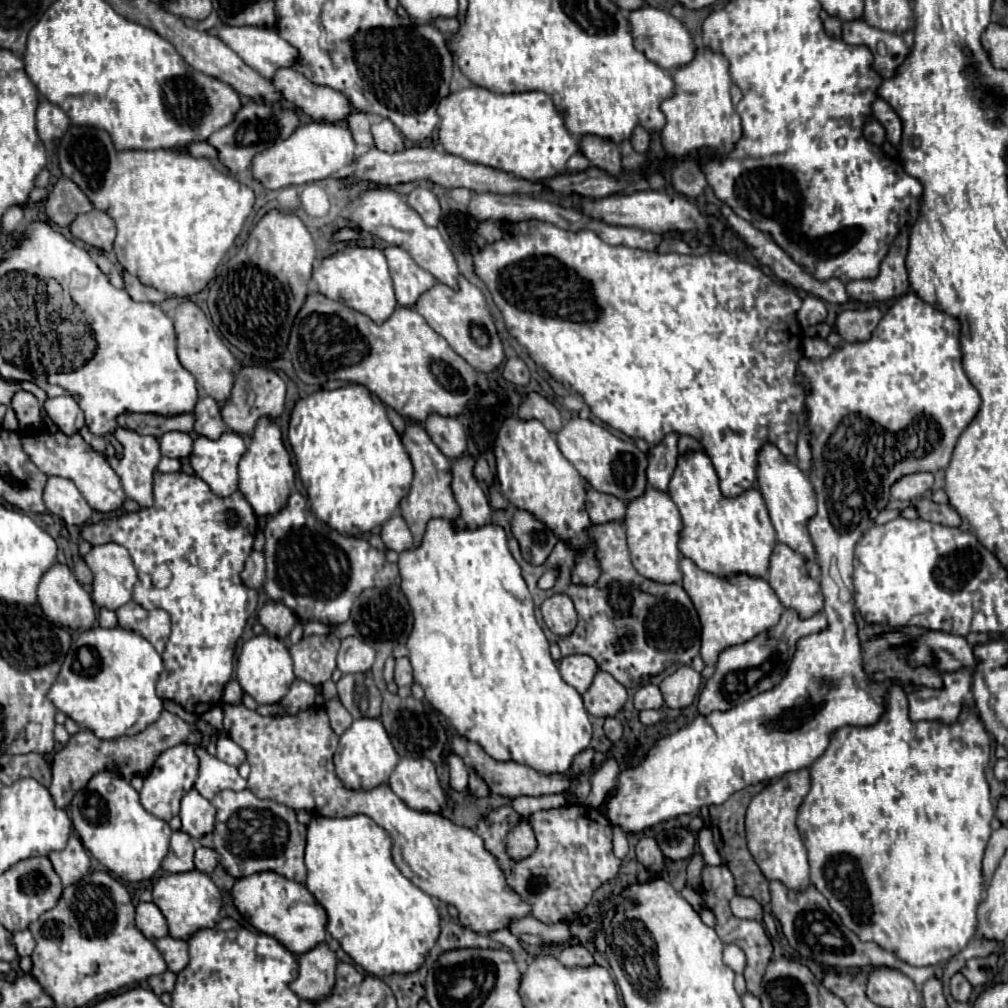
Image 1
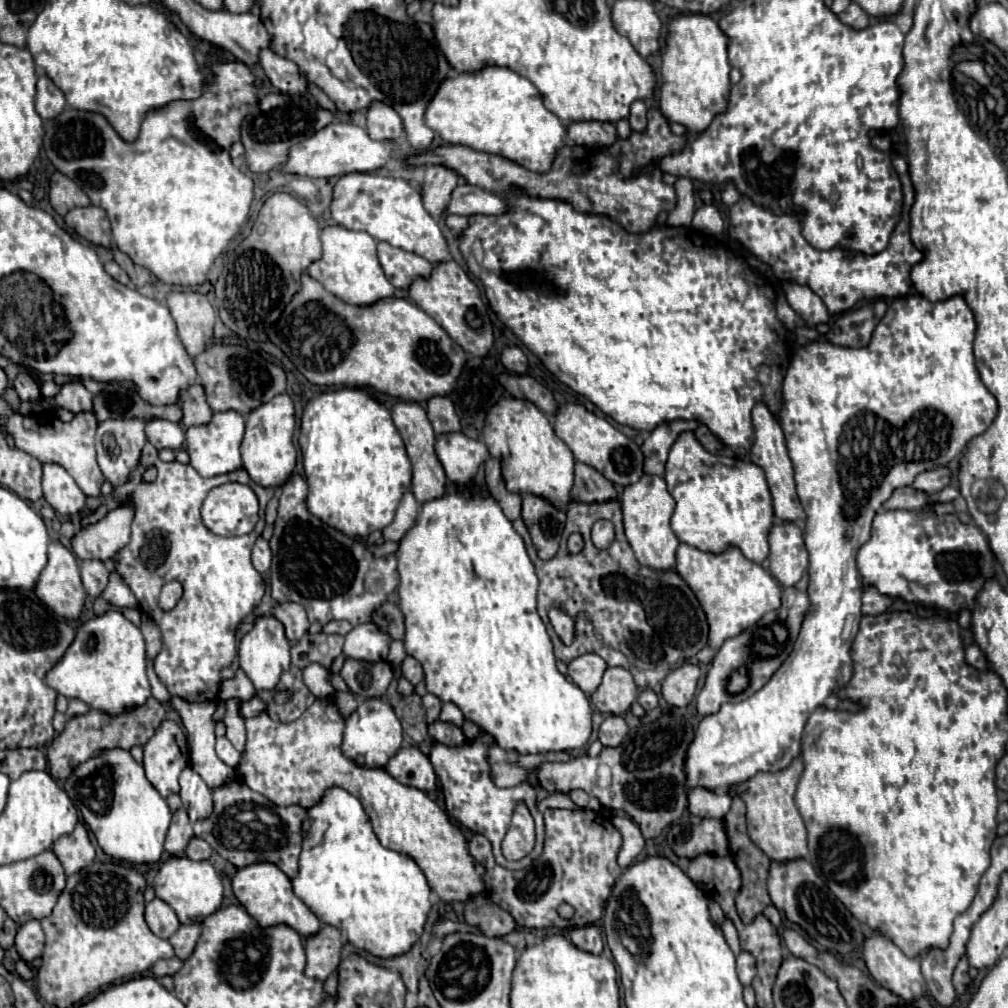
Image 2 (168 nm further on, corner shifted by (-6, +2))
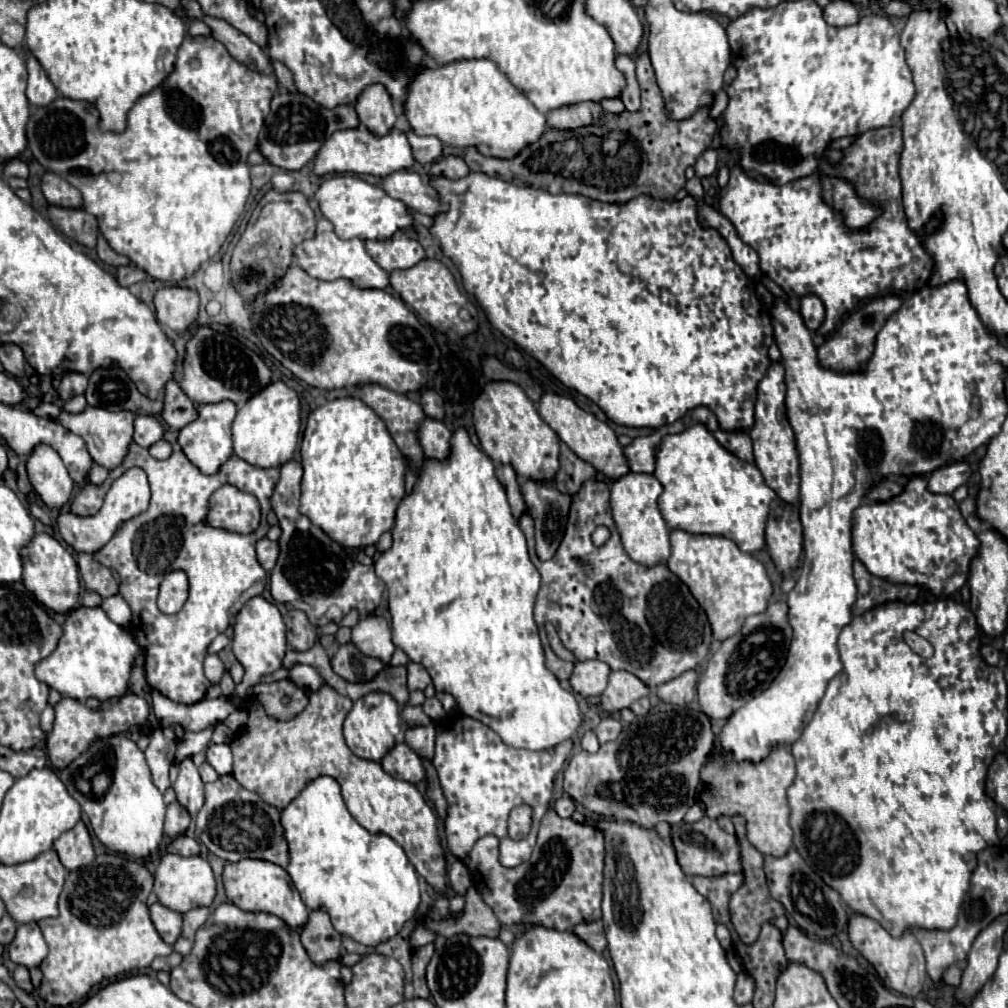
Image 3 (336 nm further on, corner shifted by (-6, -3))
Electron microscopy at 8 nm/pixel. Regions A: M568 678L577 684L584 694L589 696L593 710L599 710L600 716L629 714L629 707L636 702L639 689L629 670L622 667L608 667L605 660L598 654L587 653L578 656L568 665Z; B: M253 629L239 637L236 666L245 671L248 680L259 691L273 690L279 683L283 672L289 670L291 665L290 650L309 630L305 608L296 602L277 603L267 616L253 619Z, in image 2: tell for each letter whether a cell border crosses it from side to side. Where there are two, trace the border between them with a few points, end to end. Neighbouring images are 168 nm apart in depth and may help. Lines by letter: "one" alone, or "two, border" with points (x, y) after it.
A: two, border (608, 667), (604, 671), (598, 686), (588, 695)
B: two, border (268, 615), (272, 615), (282, 625), (286, 638), (292, 644)

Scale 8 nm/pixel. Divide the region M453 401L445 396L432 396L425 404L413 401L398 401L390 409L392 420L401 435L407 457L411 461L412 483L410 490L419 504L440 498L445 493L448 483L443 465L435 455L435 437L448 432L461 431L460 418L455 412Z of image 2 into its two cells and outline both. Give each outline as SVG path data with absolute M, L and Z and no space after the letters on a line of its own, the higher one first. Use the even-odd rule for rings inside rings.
M432 396L425 403L427 416L435 435L461 431L460 418L456 414L453 401L445 396Z
M398 401L390 409L392 420L401 435L404 447L407 451L407 457L411 461L412 483L410 490L413 491L415 499L419 504L429 500L440 498L445 493L448 483L447 475L443 471L443 465L435 455L435 431L427 416L425 404L413 401Z

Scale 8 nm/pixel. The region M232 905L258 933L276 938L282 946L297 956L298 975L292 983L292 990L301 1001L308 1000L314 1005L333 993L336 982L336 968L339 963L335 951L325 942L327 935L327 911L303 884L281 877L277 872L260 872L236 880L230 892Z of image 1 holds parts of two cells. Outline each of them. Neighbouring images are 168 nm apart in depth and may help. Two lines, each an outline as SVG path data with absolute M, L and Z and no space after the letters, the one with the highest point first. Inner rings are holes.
M260 872L236 880L230 892L232 905L258 933L276 938L298 956L325 941L327 911L303 884L281 877L277 872Z
M323 941L297 956L298 975L292 983L292 990L301 1001L308 1000L316 1005L333 993L339 961L335 951L329 948Z

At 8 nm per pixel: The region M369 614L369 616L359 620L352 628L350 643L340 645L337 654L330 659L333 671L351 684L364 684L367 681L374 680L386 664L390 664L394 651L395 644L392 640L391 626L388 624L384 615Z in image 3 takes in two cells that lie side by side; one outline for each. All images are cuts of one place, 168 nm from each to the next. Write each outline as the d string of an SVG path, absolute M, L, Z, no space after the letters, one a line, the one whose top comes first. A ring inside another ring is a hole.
M369 614L359 620L359 623L352 628L350 643L353 643L363 655L390 664L396 650L392 640L392 630L384 615L377 617L378 615Z
M353 643L340 645L337 654L330 659L333 671L351 684L364 684L374 680L386 664L359 652Z

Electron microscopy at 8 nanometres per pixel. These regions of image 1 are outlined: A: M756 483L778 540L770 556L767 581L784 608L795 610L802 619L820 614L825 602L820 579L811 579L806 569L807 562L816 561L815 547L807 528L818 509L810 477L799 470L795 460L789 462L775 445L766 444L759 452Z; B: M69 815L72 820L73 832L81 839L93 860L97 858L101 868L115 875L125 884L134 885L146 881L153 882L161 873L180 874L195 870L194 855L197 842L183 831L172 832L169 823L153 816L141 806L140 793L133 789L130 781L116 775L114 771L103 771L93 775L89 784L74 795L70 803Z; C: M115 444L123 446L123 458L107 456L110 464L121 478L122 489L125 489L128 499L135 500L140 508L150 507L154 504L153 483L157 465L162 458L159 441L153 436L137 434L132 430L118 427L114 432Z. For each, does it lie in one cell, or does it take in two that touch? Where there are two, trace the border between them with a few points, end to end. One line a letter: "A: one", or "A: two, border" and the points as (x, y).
A: two, border (778, 543), (784, 542), (789, 545), (806, 562)
B: two, border (172, 832), (168, 851), (160, 865), (161, 872)
C: one

